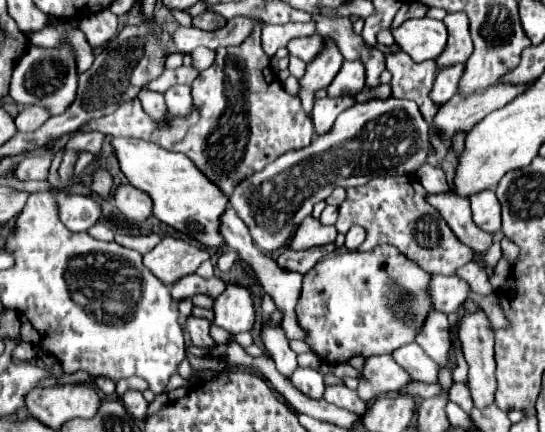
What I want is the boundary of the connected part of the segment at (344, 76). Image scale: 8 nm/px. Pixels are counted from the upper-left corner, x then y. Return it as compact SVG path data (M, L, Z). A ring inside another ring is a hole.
M344 61L338 75L328 87L330 97L356 95L364 87L364 65L360 61Z

